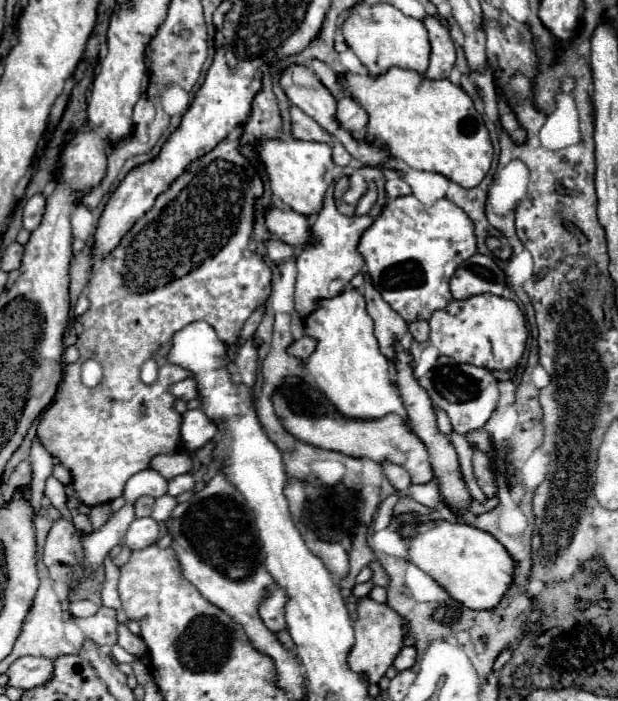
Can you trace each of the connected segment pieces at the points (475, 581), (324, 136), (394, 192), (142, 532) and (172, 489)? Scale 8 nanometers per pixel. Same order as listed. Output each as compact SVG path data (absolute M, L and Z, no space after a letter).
M402 521L400 535L408 541L408 561L428 573L452 599L468 609L492 609L506 593L514 575L514 561L508 551L486 531L468 523L430 521L426 531L418 531L422 521Z
M290 105L290 119L292 119L292 135L296 139L332 143L330 133L326 133L312 117L306 117L306 113L302 113L302 109L298 109L296 105Z
M390 177L390 179L386 181L386 193L388 193L390 199L396 199L396 197L400 197L400 195L410 195L412 189L410 189L410 185L408 185L404 179L400 179L400 177Z
M142 517L142 519L132 521L122 543L130 547L132 551L136 551L136 549L154 545L156 539L158 539L158 523L152 517Z
M192 473L176 475L174 479L168 481L168 495L176 497L176 495L180 495L180 493L184 493L184 491L190 491L190 489L194 487L194 483L196 483L196 479L194 479Z

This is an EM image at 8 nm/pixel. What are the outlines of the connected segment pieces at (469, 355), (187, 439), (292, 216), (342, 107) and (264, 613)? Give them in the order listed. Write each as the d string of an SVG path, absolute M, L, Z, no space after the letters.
M492 293L474 295L462 301L450 301L446 309L430 317L430 343L458 363L470 363L484 369L514 369L524 353L528 337L526 319L512 299L494 297Z
M202 409L186 411L182 415L182 425L180 425L180 451L192 453L204 447L208 441L214 439L216 433L218 433L216 425L210 423L210 419L204 415Z
M270 205L266 209L264 227L288 245L306 245L310 241L306 217L280 205Z
M342 97L338 101L338 123L342 125L342 129L350 129L354 137L362 137L368 115L360 105L356 105L356 101L352 101L350 97Z
M272 587L270 591L266 591L266 597L262 599L262 603L258 607L258 613L260 613L260 619L264 621L264 625L270 631L286 629L286 621L284 621L284 605L286 605L286 599L288 597L286 597L284 589Z

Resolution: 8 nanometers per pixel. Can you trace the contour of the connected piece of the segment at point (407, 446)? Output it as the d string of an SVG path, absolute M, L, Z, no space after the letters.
M288 377L270 399L284 429L302 443L340 451L350 457L368 457L378 463L398 463L410 473L412 483L428 483L434 475L432 465L428 463L426 445L404 425L396 413L388 413L380 419L348 419L338 413L338 409L322 395L320 389L300 377Z

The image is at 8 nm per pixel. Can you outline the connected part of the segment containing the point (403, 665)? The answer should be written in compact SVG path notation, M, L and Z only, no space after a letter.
M402 647L398 657L394 659L392 667L396 671L404 671L404 669L410 669L414 665L414 661L416 661L416 649L414 647Z

